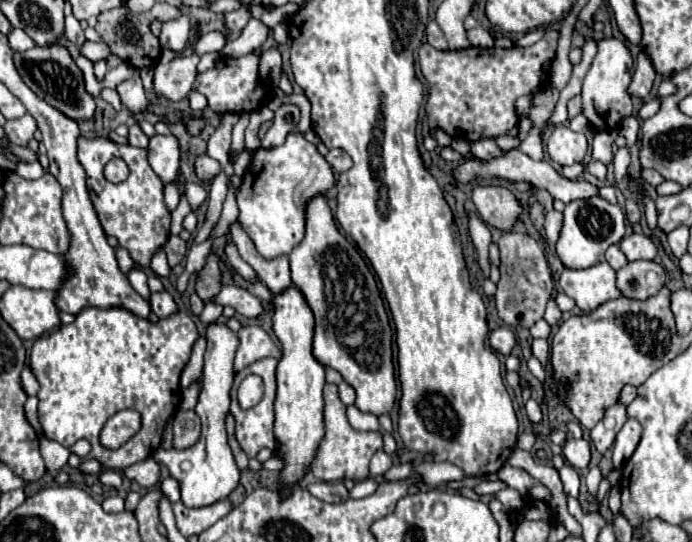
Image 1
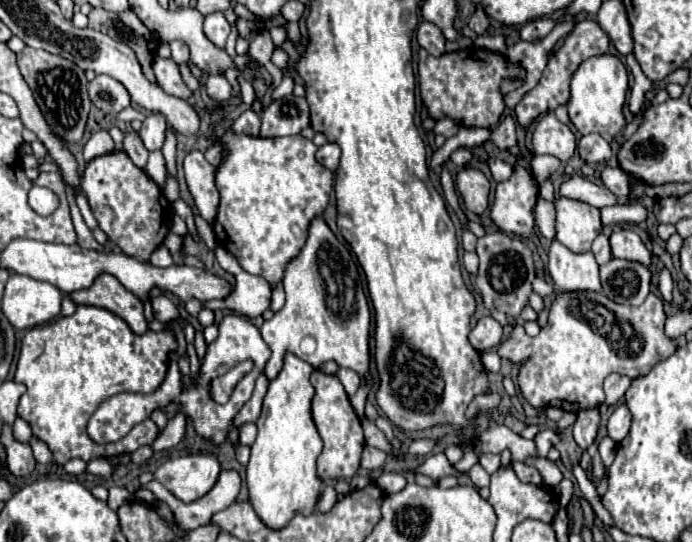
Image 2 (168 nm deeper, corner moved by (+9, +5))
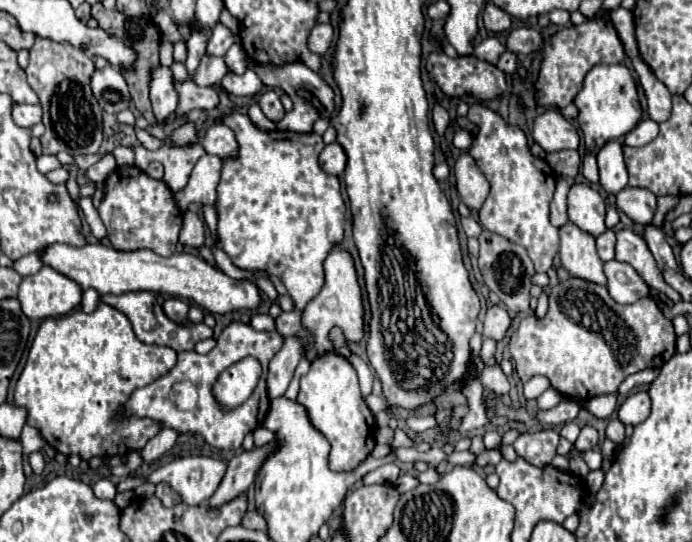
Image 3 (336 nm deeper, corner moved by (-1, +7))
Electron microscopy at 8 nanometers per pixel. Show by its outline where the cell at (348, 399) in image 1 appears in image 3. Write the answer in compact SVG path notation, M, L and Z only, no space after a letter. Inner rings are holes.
M350 354L350 364L356 368L358 372L358 378L360 378L360 390L362 390L362 396L368 396L372 392L372 380L374 380L374 374L370 370L370 366L356 354Z

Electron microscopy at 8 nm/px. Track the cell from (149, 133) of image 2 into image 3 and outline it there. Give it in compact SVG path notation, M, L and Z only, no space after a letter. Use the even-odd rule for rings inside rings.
M152 66L152 78L150 78L150 102L154 116L158 120L168 118L176 110L178 94L174 88L174 78L170 66Z

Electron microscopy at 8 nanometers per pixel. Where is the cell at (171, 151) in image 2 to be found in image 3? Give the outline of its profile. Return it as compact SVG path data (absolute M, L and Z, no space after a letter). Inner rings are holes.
M192 80L182 82L182 84L176 82L176 92L180 96L178 110L176 110L178 116L184 116L186 112L190 112L194 108L212 110L212 108L216 108L220 104L218 92L214 88L200 88Z

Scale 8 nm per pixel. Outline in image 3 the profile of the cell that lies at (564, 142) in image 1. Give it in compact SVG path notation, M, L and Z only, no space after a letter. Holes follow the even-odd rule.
M546 110L534 118L532 138L546 152L558 152L566 148L576 150L580 142L576 128L558 110Z

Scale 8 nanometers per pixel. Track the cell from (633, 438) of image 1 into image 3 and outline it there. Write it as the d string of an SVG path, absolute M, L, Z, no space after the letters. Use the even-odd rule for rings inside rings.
M640 390L640 392L630 394L630 396L622 402L622 406L620 406L620 410L618 410L620 420L622 420L626 426L630 426L630 424L636 426L636 424L644 422L644 420L648 418L648 414L650 414L650 396L648 396L646 390Z

